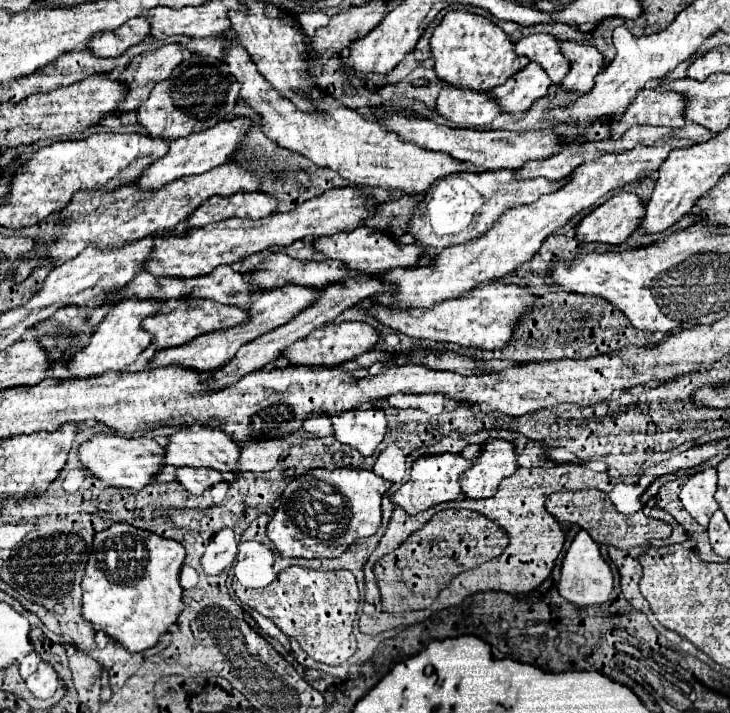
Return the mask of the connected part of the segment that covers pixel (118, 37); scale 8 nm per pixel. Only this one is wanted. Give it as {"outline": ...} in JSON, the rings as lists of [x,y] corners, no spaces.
{"outline":[[[144,16],[124,22],[112,32],[98,32],[90,38],[88,50],[98,58],[110,58],[124,54],[130,46],[142,42],[148,36],[148,20]]]}

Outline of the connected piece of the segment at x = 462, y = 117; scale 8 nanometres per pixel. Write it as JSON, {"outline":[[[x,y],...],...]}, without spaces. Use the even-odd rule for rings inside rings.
{"outline":[[[444,86],[436,98],[436,112],[452,120],[460,128],[474,128],[490,124],[498,114],[494,100],[488,100],[488,92],[460,92],[458,88]]]}

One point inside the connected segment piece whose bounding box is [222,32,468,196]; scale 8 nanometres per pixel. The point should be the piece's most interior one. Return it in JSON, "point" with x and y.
{"point":[333,136]}

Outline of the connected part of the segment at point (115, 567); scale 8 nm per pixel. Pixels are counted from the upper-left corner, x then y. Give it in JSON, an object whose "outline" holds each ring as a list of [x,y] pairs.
{"outline":[[[126,522],[114,524],[108,530],[96,534],[94,550],[90,554],[86,576],[82,580],[84,590],[84,606],[82,616],[94,624],[94,628],[106,632],[110,638],[120,642],[130,652],[142,652],[158,644],[160,636],[168,632],[170,624],[174,624],[182,612],[182,586],[178,582],[182,562],[184,562],[184,546],[176,540],[162,538],[152,532],[144,532]]]}

